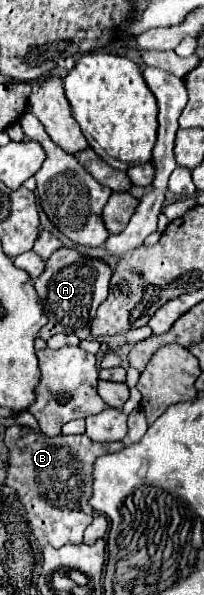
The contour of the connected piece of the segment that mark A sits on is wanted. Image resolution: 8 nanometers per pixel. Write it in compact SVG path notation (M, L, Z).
M60 247L58 251L54 251L50 255L50 259L46 261L44 273L34 281L34 289L48 315L48 323L44 325L44 329L40 329L40 337L48 341L56 333L74 333L80 339L96 339L96 341L108 343L112 351L126 345L124 335L92 337L92 333L90 333L90 321L94 319L96 309L108 297L110 275L112 275L112 271L108 269L108 265L104 265L102 261L96 261L96 259L82 257L76 249Z

